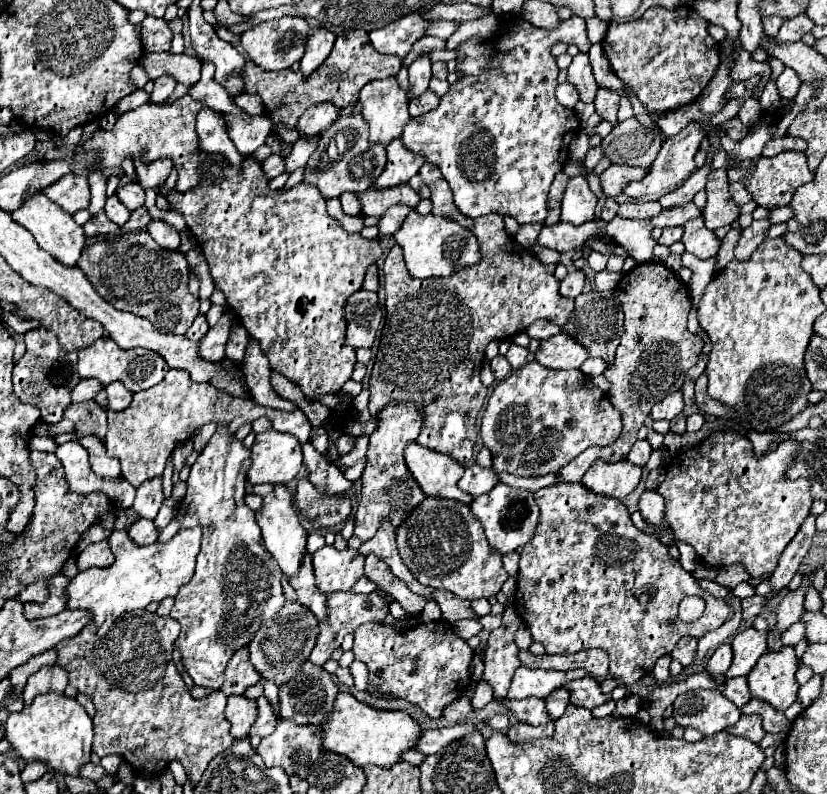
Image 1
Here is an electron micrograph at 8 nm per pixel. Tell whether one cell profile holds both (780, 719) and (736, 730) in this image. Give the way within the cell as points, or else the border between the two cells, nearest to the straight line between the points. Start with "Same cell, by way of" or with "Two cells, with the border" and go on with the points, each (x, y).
Two cells, with the border (741, 715), (757, 714), (761, 718), (764, 730), (767, 733)

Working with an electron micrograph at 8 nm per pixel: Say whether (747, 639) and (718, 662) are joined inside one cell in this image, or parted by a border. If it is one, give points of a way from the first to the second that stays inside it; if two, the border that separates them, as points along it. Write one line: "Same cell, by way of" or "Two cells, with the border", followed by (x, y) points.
Two cells, with the border (725, 677), (728, 673), (728, 670), (730, 669), (730, 666), (732, 665), (733, 660), (733, 650), (731, 644)

